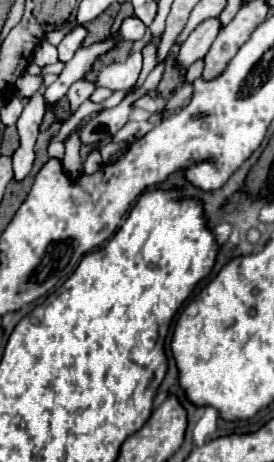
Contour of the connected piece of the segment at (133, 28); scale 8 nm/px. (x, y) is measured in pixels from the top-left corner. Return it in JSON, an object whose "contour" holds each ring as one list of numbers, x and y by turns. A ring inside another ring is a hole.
{"contour":[[131,16,121,26,121,38,125,38,125,40,141,40,145,36,145,30,147,28,141,24,141,20]]}

